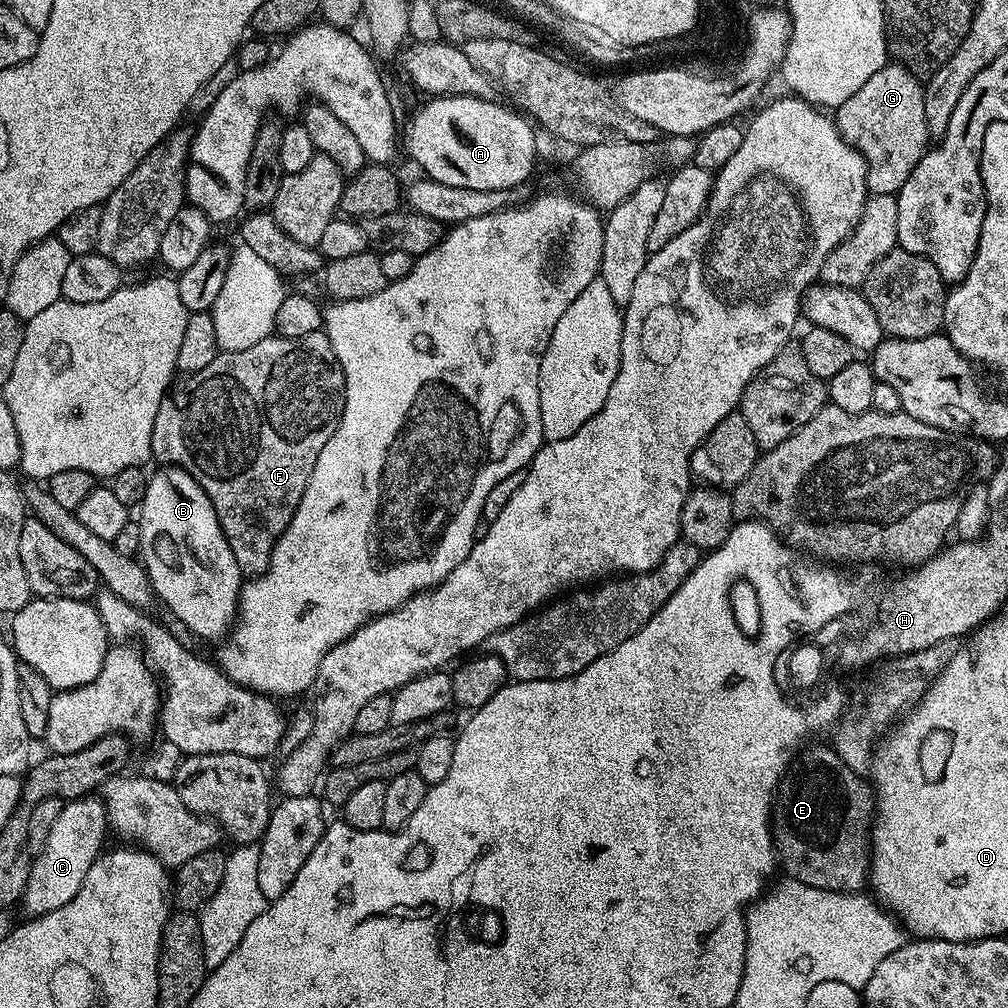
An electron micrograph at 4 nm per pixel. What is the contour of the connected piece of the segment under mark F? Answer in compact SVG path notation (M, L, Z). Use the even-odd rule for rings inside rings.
M323 331L306 334L300 338L286 338L271 334L260 342L249 346L246 350L233 352L221 351L204 370L197 373L181 375L162 398L162 406L158 406L158 418L154 418L154 434L152 435L152 460L160 466L185 468L200 483L202 490L210 498L214 510L218 514L218 522L226 534L226 542L230 542L230 550L234 550L234 558L238 558L241 573L249 577L260 575L268 569L274 546L278 538L290 526L290 518L294 518L294 510L298 510L298 502L302 502L302 494L306 490L306 482L310 482L310 474L314 470L314 462L318 462L318 454L326 442L338 430L342 410L344 409L344 375L342 366L334 354L334 346L330 346L330 338Z

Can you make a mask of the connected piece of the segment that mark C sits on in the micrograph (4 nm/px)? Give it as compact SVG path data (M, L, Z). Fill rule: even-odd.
M89 794L69 799L65 803L62 814L58 814L50 835L46 837L46 846L32 861L22 897L22 905L29 917L50 914L50 910L66 906L66 902L70 902L70 898L82 890L82 882L86 882L90 866L94 866L94 862L102 855L104 835L107 837L109 832L103 799Z

